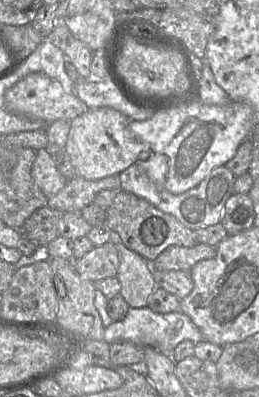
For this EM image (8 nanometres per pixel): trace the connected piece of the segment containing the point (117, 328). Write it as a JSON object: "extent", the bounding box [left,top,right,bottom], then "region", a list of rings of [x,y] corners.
{"extent":[104,306,204,357],"region":[[[149,306],[129,308],[127,315],[120,321],[113,321],[105,327],[104,341],[111,344],[116,341],[129,341],[138,346],[151,346],[171,357],[175,347],[184,340],[194,344],[204,340],[198,327],[180,310],[170,313],[154,312]]]}

